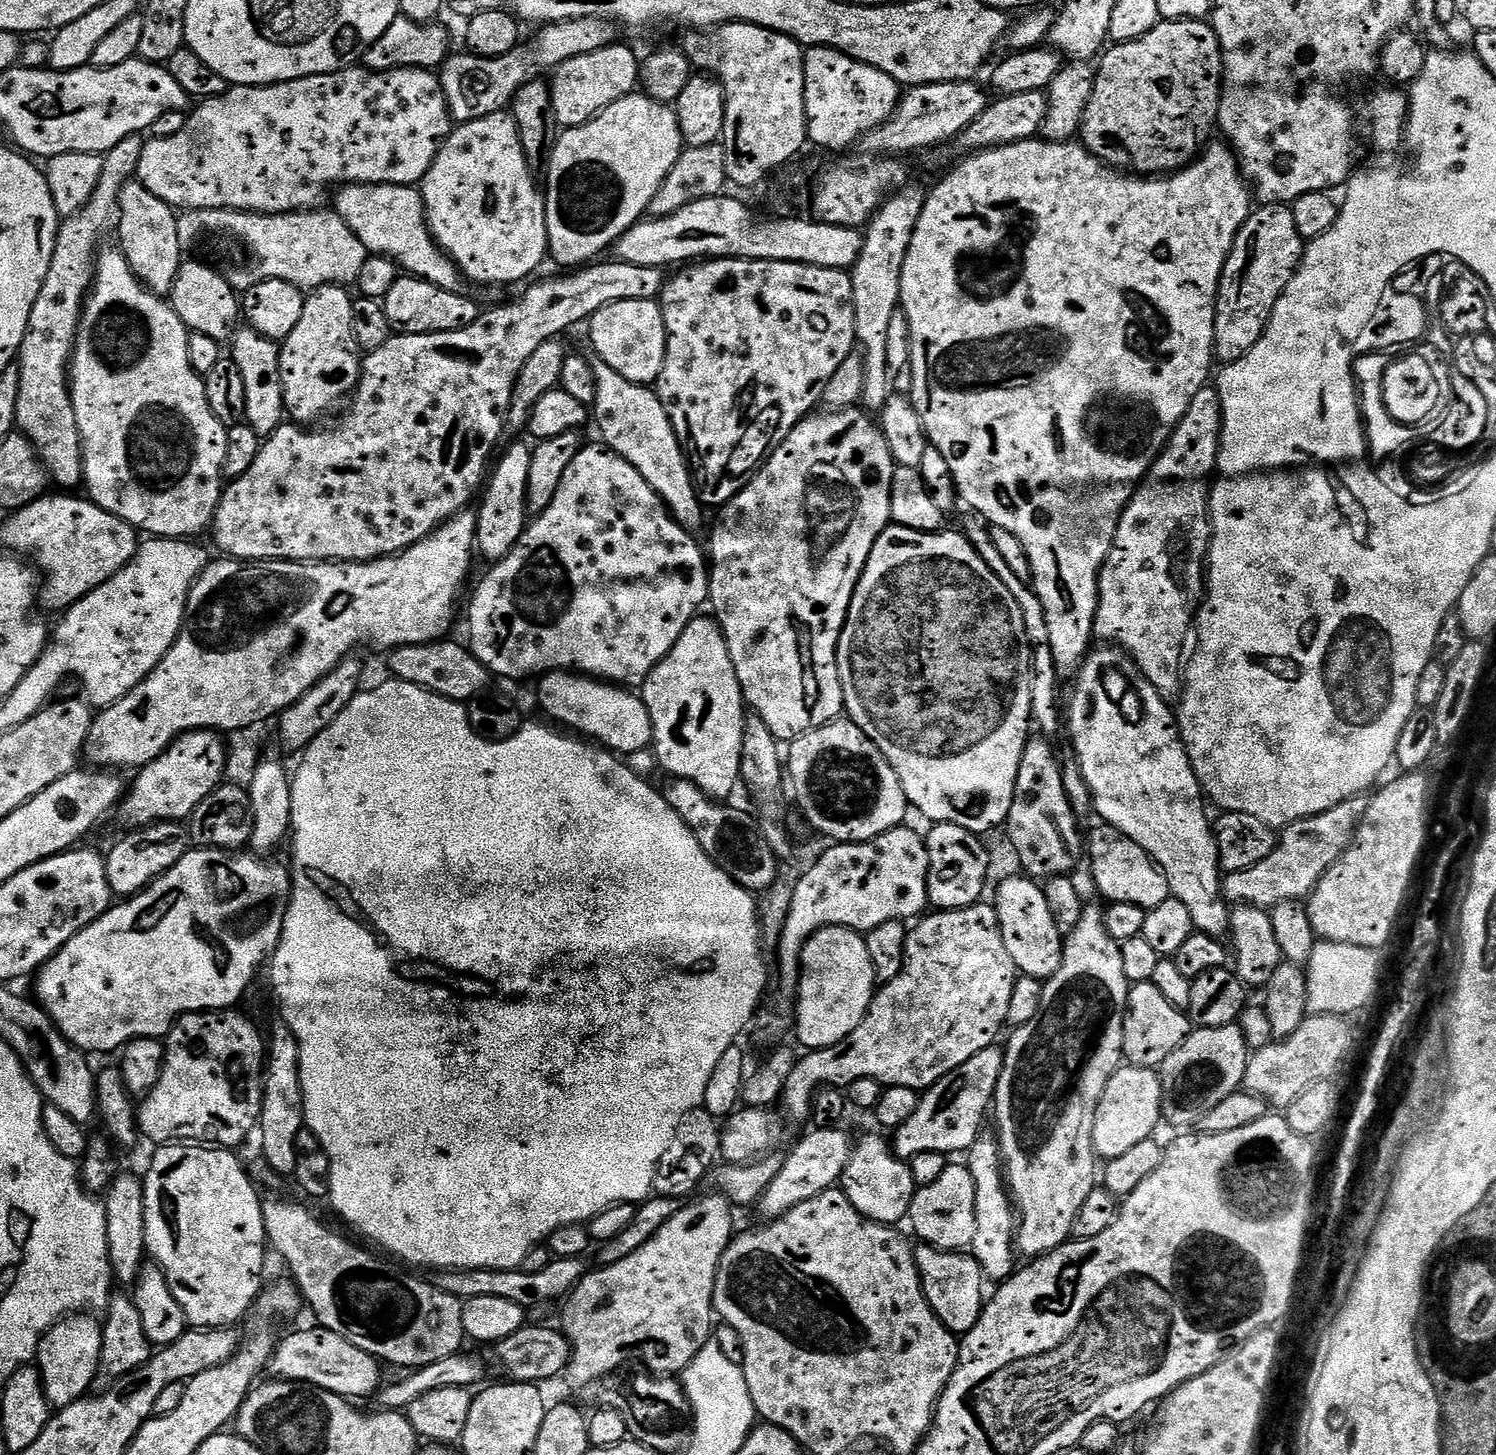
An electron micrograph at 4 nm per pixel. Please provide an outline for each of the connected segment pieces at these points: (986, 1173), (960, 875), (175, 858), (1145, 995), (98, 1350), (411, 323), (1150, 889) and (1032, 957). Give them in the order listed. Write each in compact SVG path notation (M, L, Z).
M988 1134L981 1135L980 1139L976 1140L974 1146L969 1148L966 1153L966 1166L976 1183L976 1193L974 1194L976 1225L970 1252L980 1263L980 1268L989 1281L1003 1282L1012 1275L1017 1267L1018 1249L1015 1242L1018 1213L1013 1205L1011 1195L1006 1191L999 1143L991 1135L989 1136Z
M933 823L929 828L932 828L926 832L929 905L936 910L953 912L981 903L988 866L987 843L962 826Z
M161 822L149 824L146 828L137 828L127 833L109 852L106 852L106 878L110 882L113 897L131 898L143 892L157 876L164 876L190 850L190 832L183 823Z
M1133 984L1128 989L1128 1007L1124 1014L1124 1060L1138 1068L1159 1069L1188 1037L1190 1021L1153 984Z
M92 1314L65 1316L41 1336L35 1363L44 1380L44 1393L53 1409L65 1408L89 1395L88 1387L96 1384L96 1373L100 1370L103 1337L101 1321L95 1320Z
M407 274L401 275L394 282L394 286L390 286L382 303L386 310L386 318L390 318L393 333L409 336L462 330L470 326L470 322L477 320L482 311L481 305L476 305L464 292L442 290L417 276Z
M1119 834L1100 836L1092 845L1087 845L1086 860L1092 863L1092 880L1096 888L1105 896L1108 904L1130 902L1145 910L1154 906L1162 906L1171 896L1172 891L1166 882L1163 872L1156 863L1130 838Z
M1024 874L1011 877L1008 881L1002 882L997 890L994 907L1002 930L1002 942L1006 942L1006 951L1010 954L1010 958L1014 958L1017 973L1043 981L1050 979L1058 970L1064 957L1065 937L1058 930L1058 926L1054 926L1054 917L1050 914L1050 906L1046 906L1046 894L1043 887Z

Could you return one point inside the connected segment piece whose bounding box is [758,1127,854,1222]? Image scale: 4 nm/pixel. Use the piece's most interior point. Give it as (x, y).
(818, 1161)

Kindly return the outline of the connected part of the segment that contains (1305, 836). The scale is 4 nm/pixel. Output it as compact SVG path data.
M1361 794L1346 802L1338 802L1338 806L1334 806L1322 814L1307 816L1305 820L1296 820L1288 825L1279 833L1276 849L1270 854L1270 858L1258 862L1258 866L1250 866L1250 870L1230 872L1223 877L1222 895L1224 899L1233 905L1254 904L1258 908L1270 910L1275 904L1280 904L1284 900L1303 901L1311 896L1320 879L1326 874L1326 870L1330 870L1330 866L1334 866L1334 862L1338 862L1341 854L1356 839L1356 828L1360 825L1360 819L1366 814L1368 802L1369 797Z

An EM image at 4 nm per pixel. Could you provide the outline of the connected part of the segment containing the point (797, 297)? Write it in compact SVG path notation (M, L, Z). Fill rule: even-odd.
M712 258L707 262L696 262L691 266L685 267L676 277L669 279L665 283L664 288L661 290L658 303L662 310L662 318L664 319L664 325L668 331L668 345L666 346L666 358L664 359L664 365L660 371L660 376L656 380L654 385L654 391L656 396L662 402L662 406L666 410L666 414L670 418L670 422L674 426L676 431L676 437L680 439L680 446L684 450L685 456L688 457L688 466L692 470L692 482L696 486L696 497L700 500L700 503L705 506L723 506L728 504L739 494L742 489L746 487L751 480L756 477L757 472L760 471L760 465L771 456L772 452L785 438L790 434L790 430L794 430L794 426L799 420L804 419L805 415L813 411L812 408L817 403L821 403L824 395L824 387L828 380L834 378L834 370L838 370L838 366L842 366L842 362L846 362L846 358L853 355L854 349L857 347L856 342L856 323L854 322L854 290L852 289L851 275L845 269L842 268L823 268L822 266L810 266L809 264L795 264L794 262L778 262L777 260L738 260L735 258Z

